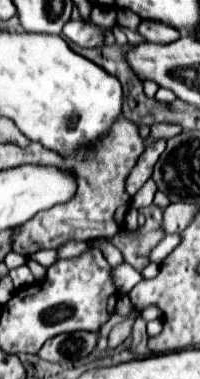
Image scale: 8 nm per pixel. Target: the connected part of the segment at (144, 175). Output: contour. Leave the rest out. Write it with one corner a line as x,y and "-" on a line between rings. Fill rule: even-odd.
165,138
155,140
155,142
151,142
151,144
145,148
145,152
139,156
137,164
131,168
131,172
129,172
129,176
127,176
127,190
125,190
125,192
127,192
129,196
135,196
135,192
151,178
155,162
157,162
159,156
165,152
165,144
167,144

